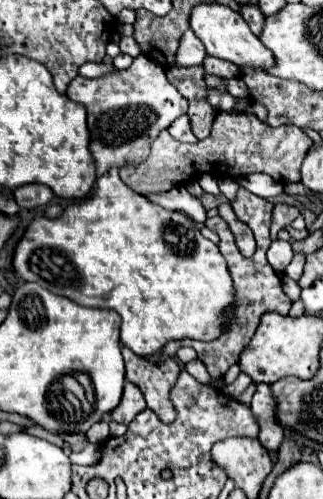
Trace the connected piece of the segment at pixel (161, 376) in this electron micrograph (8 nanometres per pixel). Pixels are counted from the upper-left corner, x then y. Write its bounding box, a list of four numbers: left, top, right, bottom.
[123,346,179,424]

